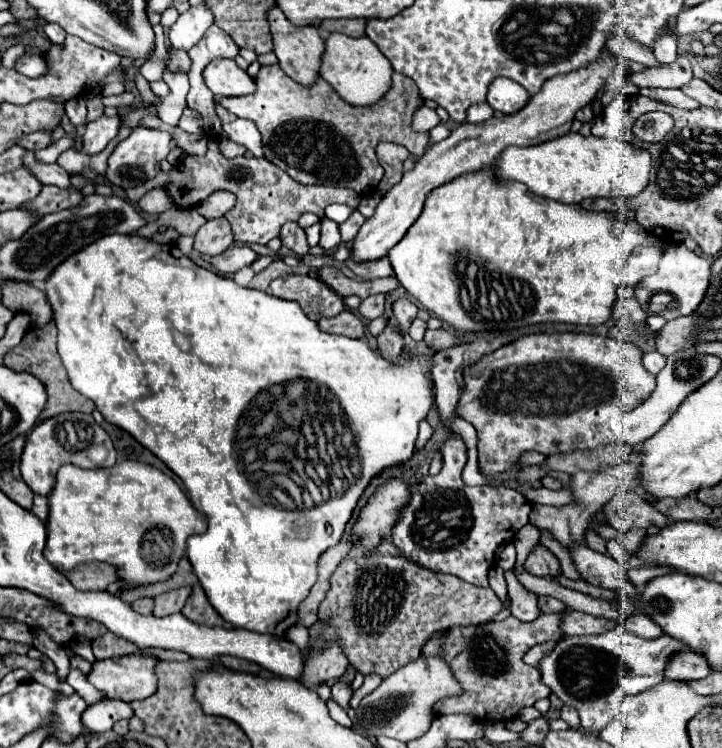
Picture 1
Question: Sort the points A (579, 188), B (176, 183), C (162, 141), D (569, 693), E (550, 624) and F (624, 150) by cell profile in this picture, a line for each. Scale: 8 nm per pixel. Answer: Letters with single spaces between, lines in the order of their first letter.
A F
B
C
D
E

